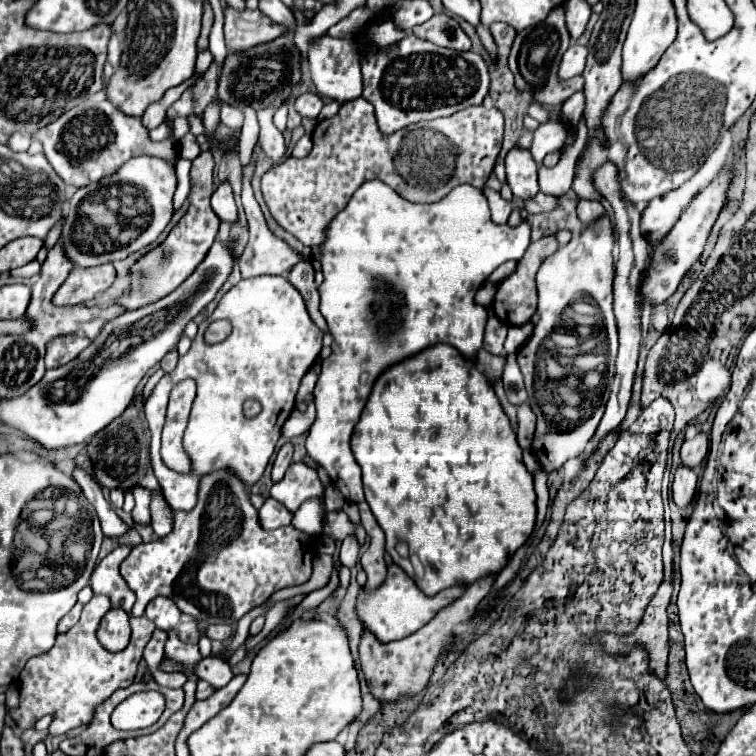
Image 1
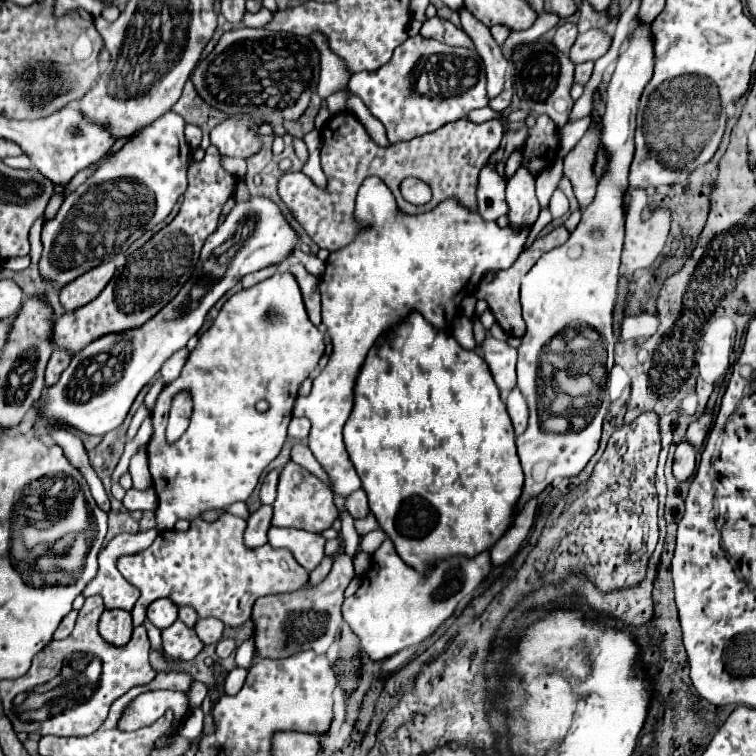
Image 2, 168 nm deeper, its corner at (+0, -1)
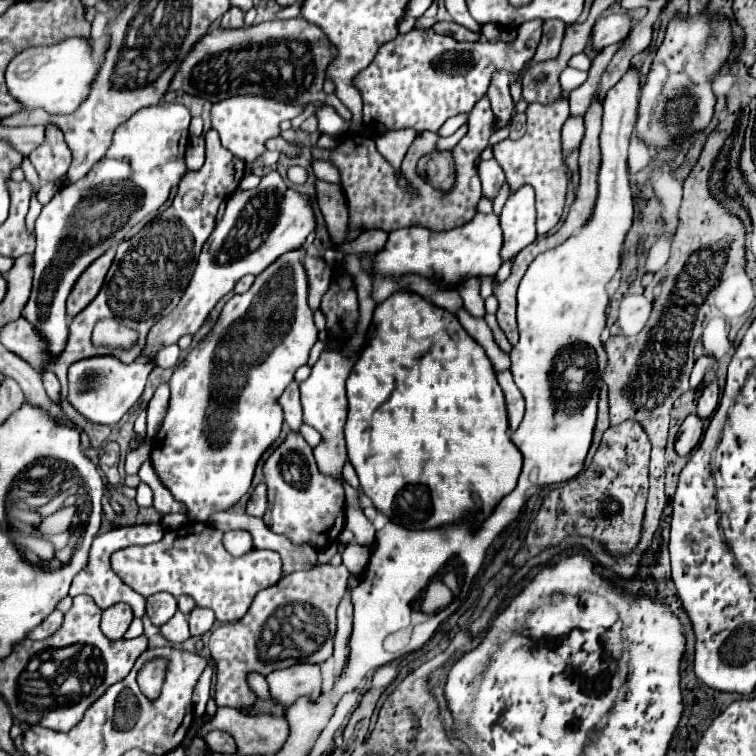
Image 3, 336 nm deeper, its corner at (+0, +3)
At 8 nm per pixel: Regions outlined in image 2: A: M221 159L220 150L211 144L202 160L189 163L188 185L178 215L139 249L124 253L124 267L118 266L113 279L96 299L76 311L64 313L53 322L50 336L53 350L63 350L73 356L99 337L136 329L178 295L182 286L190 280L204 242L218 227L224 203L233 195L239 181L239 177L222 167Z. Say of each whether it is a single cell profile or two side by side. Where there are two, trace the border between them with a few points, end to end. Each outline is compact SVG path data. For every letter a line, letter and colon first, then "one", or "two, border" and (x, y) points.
A: one

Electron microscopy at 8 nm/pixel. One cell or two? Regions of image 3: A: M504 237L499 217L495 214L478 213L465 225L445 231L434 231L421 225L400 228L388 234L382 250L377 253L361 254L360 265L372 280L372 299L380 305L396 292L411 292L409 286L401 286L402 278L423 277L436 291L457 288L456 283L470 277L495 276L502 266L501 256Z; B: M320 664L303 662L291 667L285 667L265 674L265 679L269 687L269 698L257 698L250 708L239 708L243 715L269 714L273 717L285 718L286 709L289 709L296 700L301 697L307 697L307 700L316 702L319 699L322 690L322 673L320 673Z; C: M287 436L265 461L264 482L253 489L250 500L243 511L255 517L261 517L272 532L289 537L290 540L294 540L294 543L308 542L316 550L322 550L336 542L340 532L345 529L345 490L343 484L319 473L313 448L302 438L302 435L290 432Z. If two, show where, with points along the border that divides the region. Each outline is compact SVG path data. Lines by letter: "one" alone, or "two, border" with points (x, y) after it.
A: one
B: one
C: two, border (264, 481), (267, 505), (262, 517)

